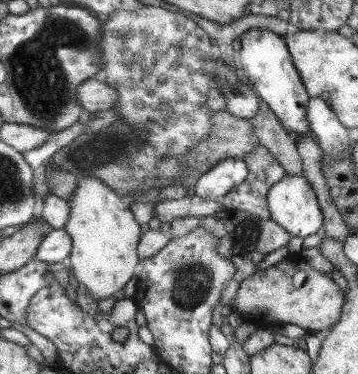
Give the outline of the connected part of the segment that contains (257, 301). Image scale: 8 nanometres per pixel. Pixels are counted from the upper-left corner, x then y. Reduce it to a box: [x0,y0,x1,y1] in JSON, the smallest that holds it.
[233,255,342,333]

